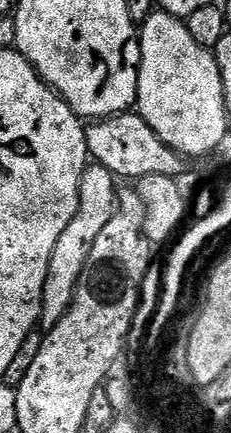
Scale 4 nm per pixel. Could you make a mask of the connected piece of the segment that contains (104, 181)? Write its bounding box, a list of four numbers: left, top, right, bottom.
[39,165,118,329]

